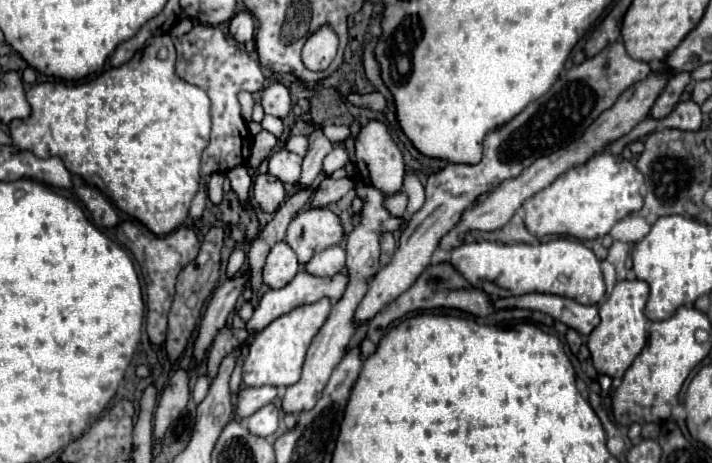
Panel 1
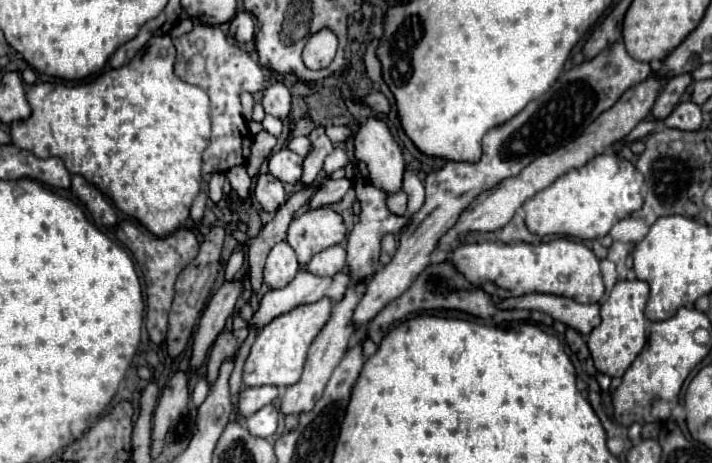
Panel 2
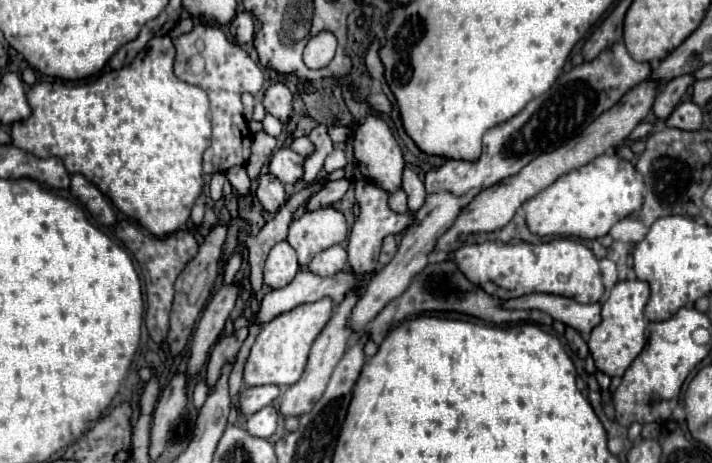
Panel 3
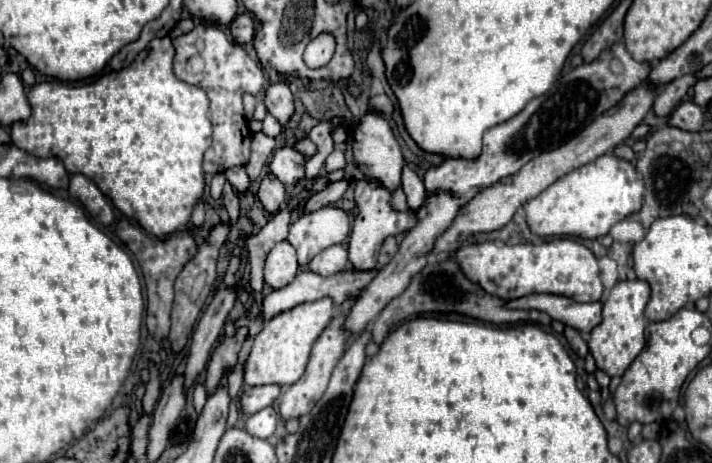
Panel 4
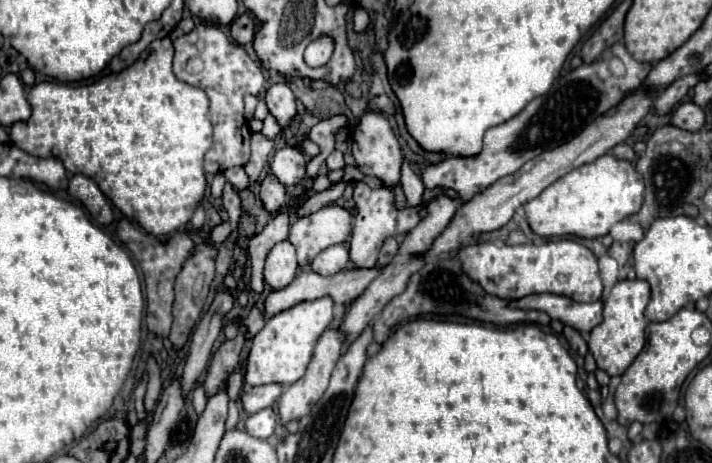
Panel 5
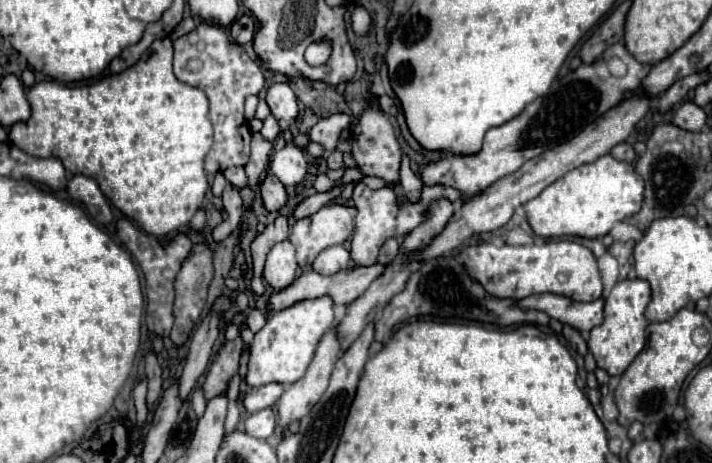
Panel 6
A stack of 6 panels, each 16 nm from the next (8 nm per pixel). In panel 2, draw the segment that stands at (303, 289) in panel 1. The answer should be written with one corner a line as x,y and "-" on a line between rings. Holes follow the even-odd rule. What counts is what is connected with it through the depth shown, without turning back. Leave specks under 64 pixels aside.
300,270
288,286
280,290
270,290
262,298
260,308
254,312
254,318
250,320
250,324
262,328
268,322
272,322
276,316
286,314
300,304
318,302
324,296
328,296
336,304
344,298
350,284
352,284
352,276
348,272
338,272
336,276
322,278
322,276
310,274
308,270

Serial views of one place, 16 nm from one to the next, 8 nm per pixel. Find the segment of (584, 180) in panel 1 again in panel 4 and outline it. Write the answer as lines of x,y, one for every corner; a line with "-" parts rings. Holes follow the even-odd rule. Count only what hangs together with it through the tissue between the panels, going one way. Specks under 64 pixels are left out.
608,152
550,184
544,192
524,204
524,212
530,230
538,236
600,238
606,236
616,222
642,208
642,194
644,180
640,172
636,172
628,160
620,160

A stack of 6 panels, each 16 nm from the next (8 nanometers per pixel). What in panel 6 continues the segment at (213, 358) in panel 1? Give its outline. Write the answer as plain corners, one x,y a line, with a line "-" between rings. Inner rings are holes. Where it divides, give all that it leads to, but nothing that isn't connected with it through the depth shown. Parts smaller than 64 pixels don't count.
240,334
234,342
224,342
222,348
214,354
212,366
210,366
208,374
206,374
206,382
202,386
206,400
212,400
212,398
228,392
228,382
238,372
240,354
242,354
242,338

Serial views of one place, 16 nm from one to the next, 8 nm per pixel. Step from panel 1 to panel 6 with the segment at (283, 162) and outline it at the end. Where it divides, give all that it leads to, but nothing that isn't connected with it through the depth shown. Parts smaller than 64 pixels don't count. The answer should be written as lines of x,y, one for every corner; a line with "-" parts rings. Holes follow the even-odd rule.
286,144
278,152
274,152
272,162
270,162
270,170
284,186
300,184
302,178
308,174
306,150
296,144

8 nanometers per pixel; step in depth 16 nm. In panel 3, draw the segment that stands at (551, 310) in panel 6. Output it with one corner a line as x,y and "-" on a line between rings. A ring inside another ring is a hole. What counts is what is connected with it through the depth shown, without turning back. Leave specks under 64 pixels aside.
528,294
522,298
514,298
504,302
504,308
524,308
524,310
542,310
550,314
554,320
560,320
566,326
572,326
580,334
592,332
594,326
600,324
600,302
580,304
566,296
556,294

